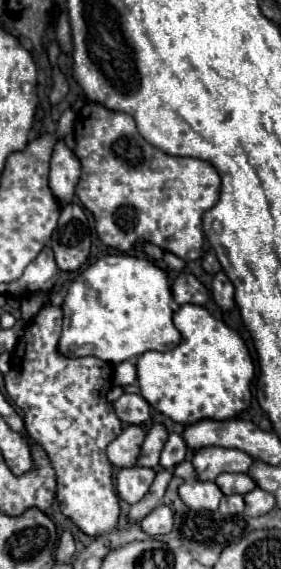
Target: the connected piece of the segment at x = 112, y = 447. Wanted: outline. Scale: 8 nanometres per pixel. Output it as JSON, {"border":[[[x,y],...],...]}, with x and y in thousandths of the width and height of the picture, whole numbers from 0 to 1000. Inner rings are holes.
{"border":[[[452,747],[438,761],[381,782],[381,803],[409,821],[473,821],[509,782],[516,757],[495,747]]]}

